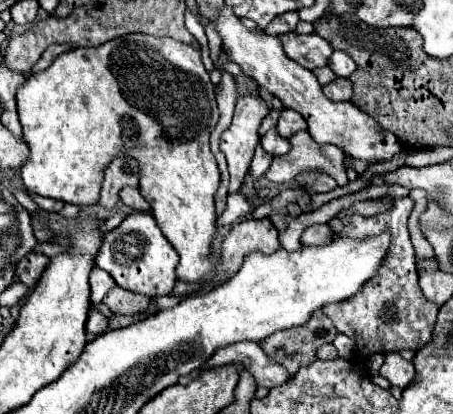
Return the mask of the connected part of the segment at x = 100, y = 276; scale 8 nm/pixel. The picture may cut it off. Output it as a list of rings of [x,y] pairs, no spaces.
[[[94,267],[90,273],[90,289],[92,289],[92,303],[100,303],[104,299],[104,295],[114,287],[114,279],[100,267]]]

